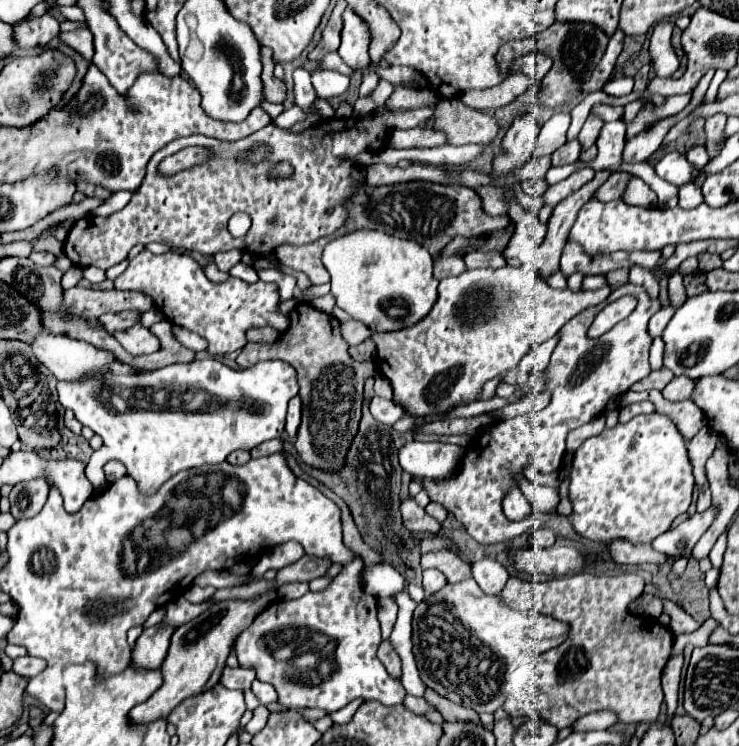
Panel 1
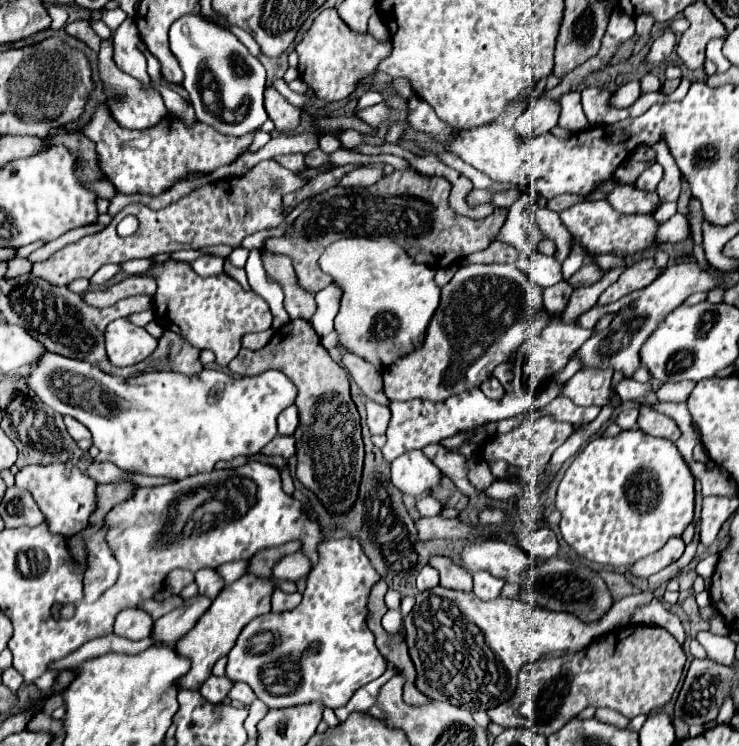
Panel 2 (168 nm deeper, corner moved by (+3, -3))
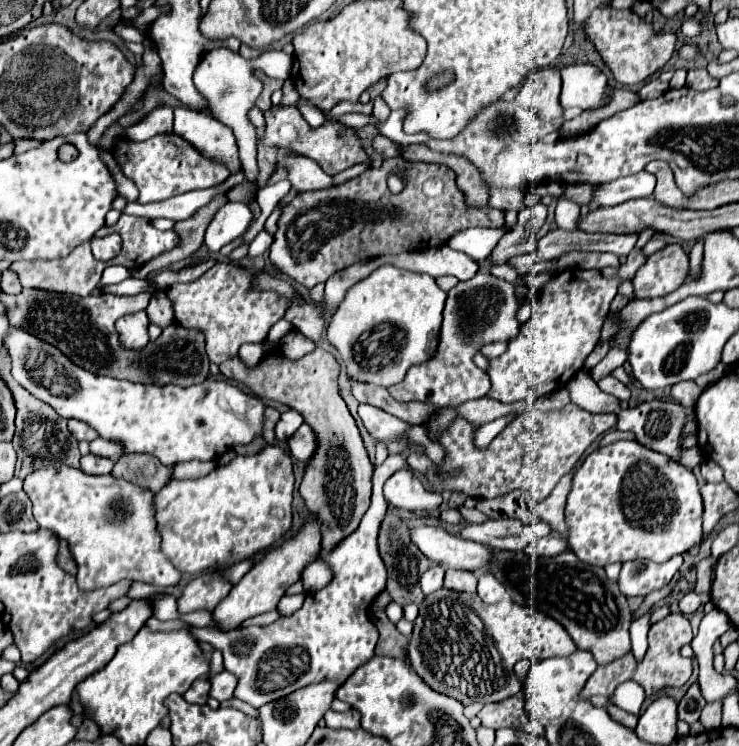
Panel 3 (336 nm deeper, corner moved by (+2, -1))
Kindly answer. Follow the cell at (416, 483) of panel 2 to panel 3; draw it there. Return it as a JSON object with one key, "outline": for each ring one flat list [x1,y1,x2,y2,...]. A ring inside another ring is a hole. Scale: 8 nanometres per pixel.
{"outline":[[408,468,394,472,386,480,384,498,390,506,402,510,434,510,442,504,440,494,428,492]]}

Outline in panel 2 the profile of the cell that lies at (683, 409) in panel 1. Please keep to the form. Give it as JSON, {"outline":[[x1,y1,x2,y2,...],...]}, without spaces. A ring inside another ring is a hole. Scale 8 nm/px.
{"outline":[[641,404,637,426,643,432,647,432,647,434,663,436,663,438,669,438,673,442,677,442,681,438,681,430,675,424,675,420,669,418,669,416,665,416,665,414,661,414,661,412,657,412,653,408,653,404]]}

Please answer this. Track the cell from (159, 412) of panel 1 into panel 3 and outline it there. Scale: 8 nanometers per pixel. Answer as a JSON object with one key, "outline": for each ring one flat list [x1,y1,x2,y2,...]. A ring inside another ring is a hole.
{"outline":[[10,328,4,346,12,358,12,376,20,386,24,386,34,398,50,404,62,418,76,418,86,424,90,424,102,438,118,440,124,444,124,454,130,452,146,452,156,456,162,464,172,466,178,462,188,460,214,460,222,456,226,450,230,450,236,444,248,444,256,434,262,434,262,422,264,422,264,404,256,398,246,396,236,386,212,380,190,388,180,386,144,386,134,384,126,380,116,380,108,376,98,376,88,370,82,370,80,366,74,366,64,354,58,352,56,346,50,346,48,342,42,342,40,338,34,338,32,334,26,334,24,330]]}

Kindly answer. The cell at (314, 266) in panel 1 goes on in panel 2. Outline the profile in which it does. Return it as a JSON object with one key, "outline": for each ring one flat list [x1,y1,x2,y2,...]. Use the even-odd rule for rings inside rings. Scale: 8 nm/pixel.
{"outline":[[395,170,369,188,335,186,311,200,311,206,297,218,295,234,291,238,281,236,277,240,267,240,265,244,271,254,285,254,293,260,299,284,311,294,317,294,331,284,331,278,317,266,317,258,331,242,343,236,391,238,403,246,413,260,445,268,461,262,473,252,485,250,495,240,507,218,505,208,499,208,495,214,481,220,461,216,449,206,449,192,451,184,445,178,423,178,411,170],[421,180,429,182,421,184]]}

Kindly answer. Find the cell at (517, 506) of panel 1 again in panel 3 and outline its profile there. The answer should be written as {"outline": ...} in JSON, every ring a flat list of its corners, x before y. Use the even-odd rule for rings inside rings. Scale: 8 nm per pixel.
{"outline":[[360,404,358,414,374,440,382,440,382,442,400,440,400,436,410,428,410,424,370,404]]}

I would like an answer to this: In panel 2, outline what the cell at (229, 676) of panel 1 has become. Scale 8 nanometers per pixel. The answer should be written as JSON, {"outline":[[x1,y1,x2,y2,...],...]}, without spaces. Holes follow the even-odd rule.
{"outline":[[209,676,205,680,205,684,201,686,201,696,213,704,221,704,227,694,229,694,229,688,233,688,233,680,229,680,227,676]]}

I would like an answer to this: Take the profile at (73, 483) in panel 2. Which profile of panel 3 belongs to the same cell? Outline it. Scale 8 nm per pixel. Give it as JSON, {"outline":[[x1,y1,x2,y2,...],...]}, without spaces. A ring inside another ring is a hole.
{"outline":[[60,466,60,468,42,468,34,470,24,480,24,492,34,504,34,518,40,528,52,530,60,540,68,542,70,554,78,566,78,586,82,590,106,588,120,580,142,580,156,590,164,590,166,586,178,584,180,572,172,566,172,562,160,550,160,534,154,520,154,492,122,478,106,476,90,476,82,470]]}

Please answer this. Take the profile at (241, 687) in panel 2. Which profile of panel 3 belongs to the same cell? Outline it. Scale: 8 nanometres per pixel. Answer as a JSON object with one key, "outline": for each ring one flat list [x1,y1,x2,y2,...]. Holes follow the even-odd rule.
{"outline":[[222,670,214,676,208,676,208,682,210,682,210,698,216,698,218,702,224,702,224,700,230,700,234,696,234,688,236,688,236,678]]}

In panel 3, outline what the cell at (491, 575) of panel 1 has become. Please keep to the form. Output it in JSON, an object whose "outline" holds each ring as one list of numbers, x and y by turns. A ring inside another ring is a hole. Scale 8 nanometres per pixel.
{"outline":[[480,574,478,576,478,596,486,604,496,604,504,596,504,586,492,576,492,574]]}

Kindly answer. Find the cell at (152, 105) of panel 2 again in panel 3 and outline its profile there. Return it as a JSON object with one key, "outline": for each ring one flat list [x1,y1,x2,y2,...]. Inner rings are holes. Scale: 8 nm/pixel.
{"outline":[[160,106,152,110,142,122,130,126,126,130,126,138,132,142,142,142,158,134,170,134,172,132,172,108,170,106]]}

